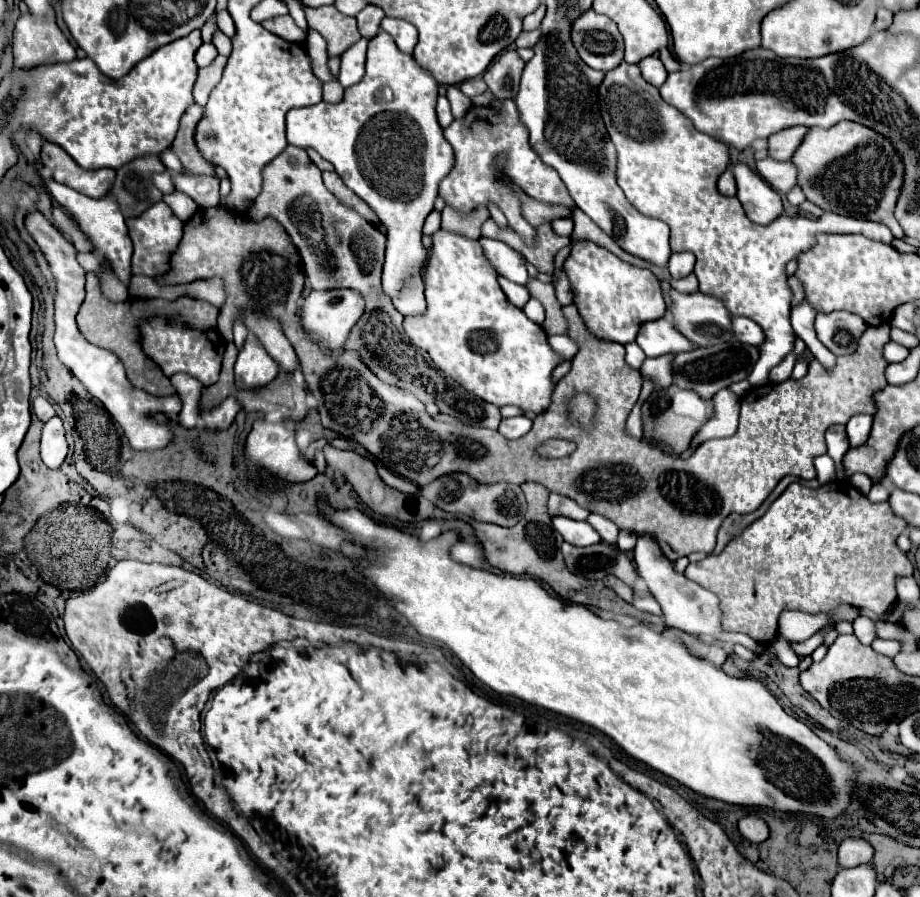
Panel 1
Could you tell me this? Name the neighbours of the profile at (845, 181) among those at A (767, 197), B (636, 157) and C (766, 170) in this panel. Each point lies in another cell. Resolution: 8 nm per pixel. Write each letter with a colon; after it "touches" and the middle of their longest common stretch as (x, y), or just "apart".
A: apart
B: touches (858, 218)
C: touches (796, 171)

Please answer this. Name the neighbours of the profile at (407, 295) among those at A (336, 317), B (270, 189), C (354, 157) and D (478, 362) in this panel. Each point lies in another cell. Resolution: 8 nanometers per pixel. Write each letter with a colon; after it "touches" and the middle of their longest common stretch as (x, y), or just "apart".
A: apart
B: touches (396, 308)
C: touches (403, 282)
D: touches (424, 298)

